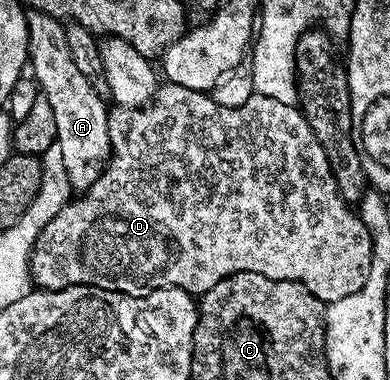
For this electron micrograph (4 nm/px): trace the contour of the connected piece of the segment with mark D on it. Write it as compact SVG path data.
M165 81L158 86L149 106L114 106L109 111L109 150L109 161L101 176L90 185L88 191L59 210L39 233L29 263L32 282L38 288L58 291L70 285L80 285L102 287L124 295L143 295L146 291L157 291L160 287L178 287L194 297L200 297L228 275L254 271L272 279L295 279L326 305L343 297L351 297L351 293L359 293L359 289L363 289L371 269L373 238L360 214L339 193L327 153L318 147L311 125L307 125L304 115L296 106L283 105L283 101L275 101L275 97L254 93L243 105L221 107L204 91Z

